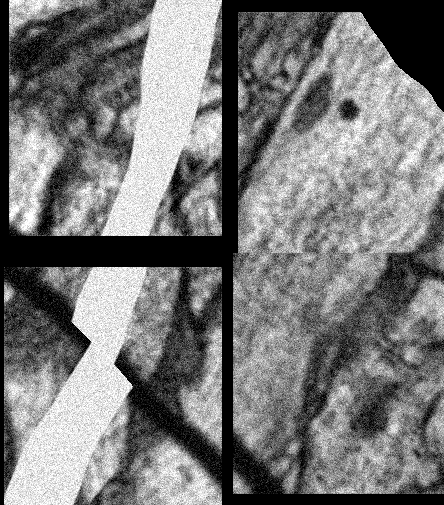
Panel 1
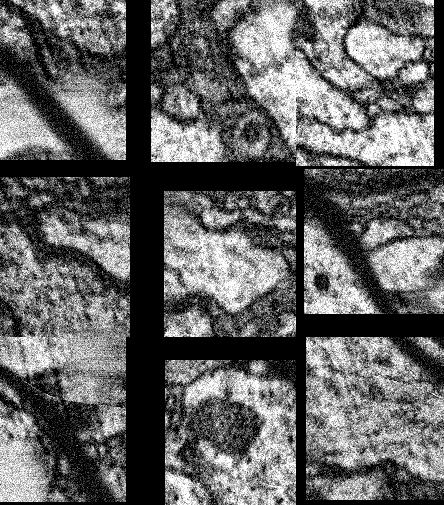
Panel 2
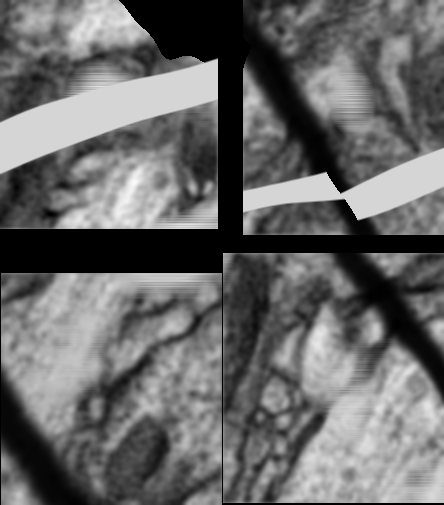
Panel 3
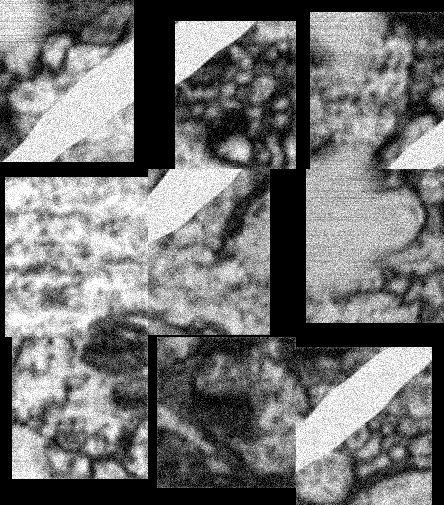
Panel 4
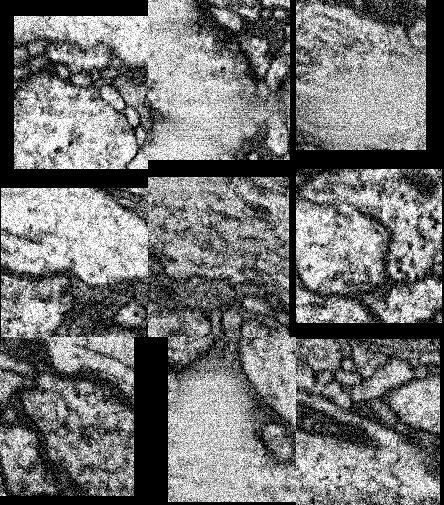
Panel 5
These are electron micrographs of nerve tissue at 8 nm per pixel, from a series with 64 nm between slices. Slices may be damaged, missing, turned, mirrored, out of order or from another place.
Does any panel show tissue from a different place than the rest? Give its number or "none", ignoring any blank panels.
none

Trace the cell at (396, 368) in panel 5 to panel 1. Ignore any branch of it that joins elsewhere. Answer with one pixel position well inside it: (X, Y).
(207, 94)

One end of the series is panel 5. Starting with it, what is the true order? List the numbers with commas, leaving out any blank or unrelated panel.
5, 1, 2, 3, 4

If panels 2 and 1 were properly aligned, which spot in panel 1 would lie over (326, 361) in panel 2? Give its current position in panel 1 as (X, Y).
(399, 116)

